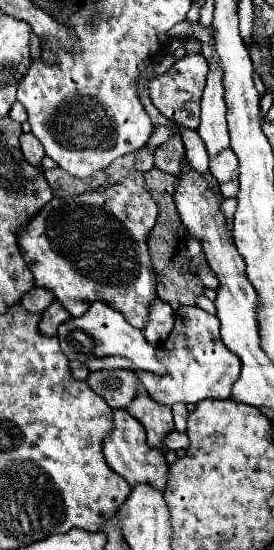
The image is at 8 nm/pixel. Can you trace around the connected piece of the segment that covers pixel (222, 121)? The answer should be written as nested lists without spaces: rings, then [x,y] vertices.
[[[214,39],[210,41],[212,47],[212,61],[208,71],[208,81],[202,95],[202,117],[198,135],[202,137],[208,157],[220,155],[224,149],[230,149],[230,135],[226,125],[226,101],[224,101],[224,85],[222,85],[222,63],[216,53]]]

